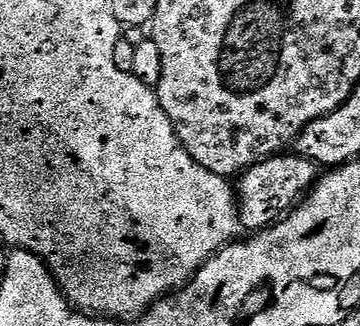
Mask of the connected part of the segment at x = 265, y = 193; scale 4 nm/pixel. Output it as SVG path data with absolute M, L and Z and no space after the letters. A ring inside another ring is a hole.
M279 154L270 156L266 160L261 160L259 164L254 164L241 173L236 180L236 203L238 205L238 214L243 225L250 227L251 233L262 231L271 224L277 224L287 212L291 211L309 193L314 187L320 176L319 165L304 159L297 154Z

